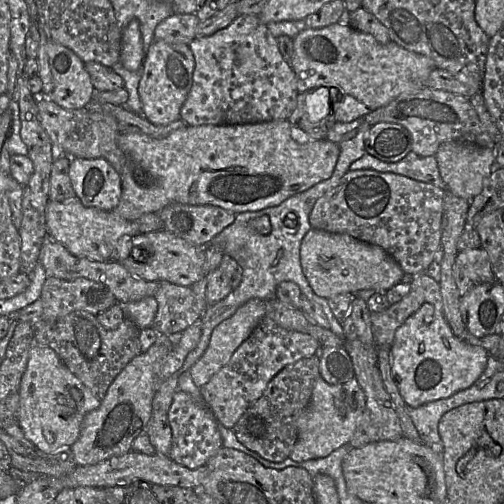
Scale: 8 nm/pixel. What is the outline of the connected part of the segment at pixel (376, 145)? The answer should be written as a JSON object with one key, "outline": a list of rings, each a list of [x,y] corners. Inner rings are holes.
{"outline":[[[377,123],[365,136],[365,149],[383,162],[396,163],[412,151],[412,139],[409,131],[399,124]]]}

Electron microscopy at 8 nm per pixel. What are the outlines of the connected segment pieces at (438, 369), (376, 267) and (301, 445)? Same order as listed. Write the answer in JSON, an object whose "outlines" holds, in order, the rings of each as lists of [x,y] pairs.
{"outlines":[[[[424,303],[395,332],[391,346],[393,379],[404,401],[418,407],[473,385],[483,373],[489,351],[454,335],[442,311]]],[[[311,229],[300,247],[302,271],[313,291],[331,298],[342,293],[356,294],[363,289],[386,292],[402,282],[404,271],[383,248],[353,238],[348,234]]],[[[318,376],[308,405],[297,417],[297,441],[289,458],[296,462],[322,458],[349,443],[365,405],[366,396],[356,377],[342,384],[329,384]]]]}

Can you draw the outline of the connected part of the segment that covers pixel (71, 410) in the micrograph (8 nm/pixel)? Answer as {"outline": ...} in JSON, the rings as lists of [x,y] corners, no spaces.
{"outline":[[[40,345],[30,348],[19,387],[17,423],[39,450],[52,454],[71,448],[80,435],[84,417],[100,404],[101,400],[63,364],[54,350]]]}

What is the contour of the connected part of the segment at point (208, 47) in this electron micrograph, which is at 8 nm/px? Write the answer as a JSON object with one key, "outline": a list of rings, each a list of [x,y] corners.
{"outline":[[[238,15],[238,17],[226,28],[219,30],[210,36],[196,37],[188,46],[194,56],[195,68],[192,87],[180,111],[180,119],[188,126],[239,125],[288,120],[292,112],[295,110],[297,106],[297,96],[299,94],[295,73],[290,63],[283,58],[278,47],[277,38],[269,31],[267,25],[259,19],[258,15]]]}

